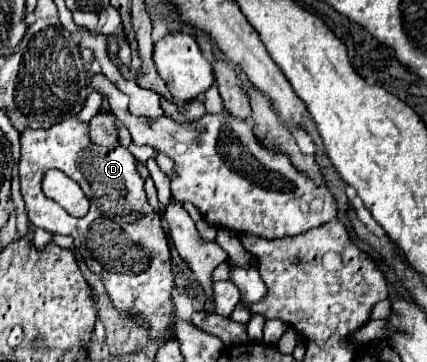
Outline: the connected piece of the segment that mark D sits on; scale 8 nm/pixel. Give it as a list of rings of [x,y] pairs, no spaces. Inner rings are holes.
[[[69,117],[49,129],[23,131],[19,177],[29,221],[45,231],[73,237],[75,249],[85,259],[85,265],[101,277],[113,307],[123,315],[141,315],[147,319],[151,341],[175,339],[175,279],[169,261],[169,241],[161,227],[161,217],[147,201],[137,159],[125,147],[107,149],[91,143],[89,125],[77,117]],[[47,169],[59,169],[81,185],[91,203],[85,219],[71,217],[63,207],[45,197],[41,181]],[[97,219],[115,223],[93,225]],[[109,255],[113,255],[113,261],[105,267],[101,259],[109,259]]]

